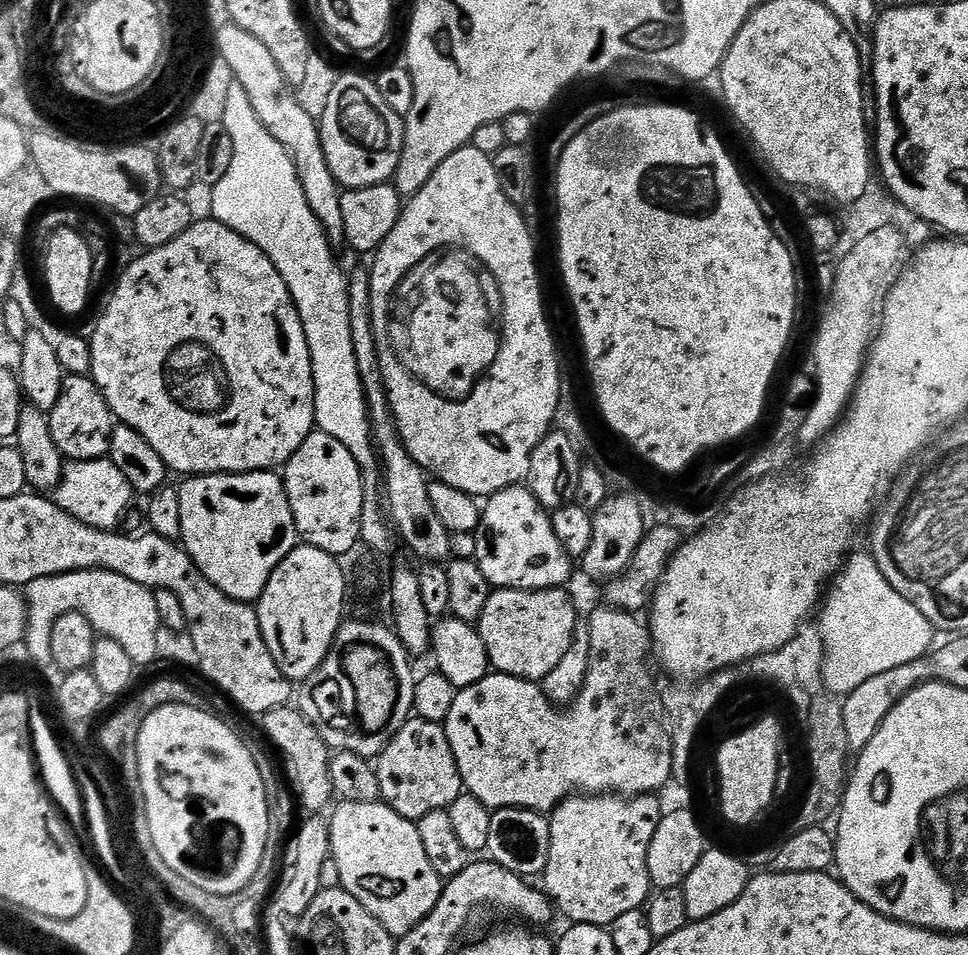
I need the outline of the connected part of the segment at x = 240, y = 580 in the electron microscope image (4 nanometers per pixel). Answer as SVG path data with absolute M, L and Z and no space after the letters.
M275 471L267 472L246 472L234 473L232 475L219 476L191 476L183 481L184 485L178 488L178 493L182 496L181 502L181 536L183 551L188 555L196 569L217 588L223 596L228 596L237 602L256 602L259 601L264 588L268 584L270 574L274 574L274 570L278 566L278 562L282 562L282 558L286 558L286 554L290 554L298 547L298 533L296 523L294 522L294 514L290 510L290 502L288 495L284 489L284 481Z

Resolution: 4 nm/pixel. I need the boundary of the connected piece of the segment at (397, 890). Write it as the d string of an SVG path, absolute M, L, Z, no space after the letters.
M357 798L335 805L337 808L332 816L330 856L337 860L338 872L341 874L340 887L358 898L358 902L362 902L362 906L366 906L366 910L378 918L378 922L393 938L406 938L434 910L446 884L426 854L419 827L413 821L402 818L402 814L394 811L389 804L375 803L367 804L363 798Z

